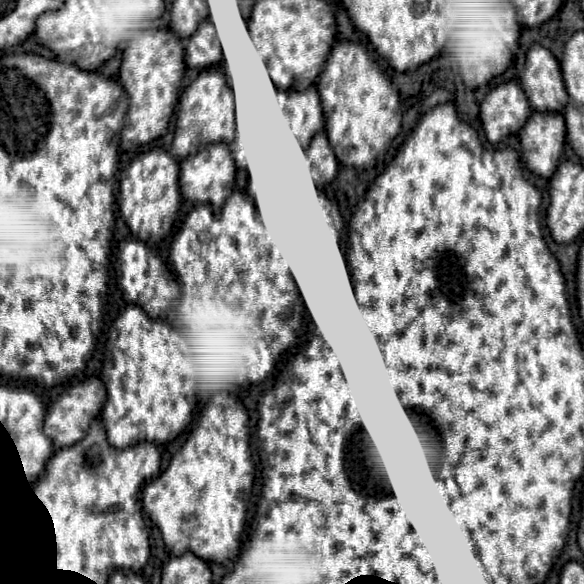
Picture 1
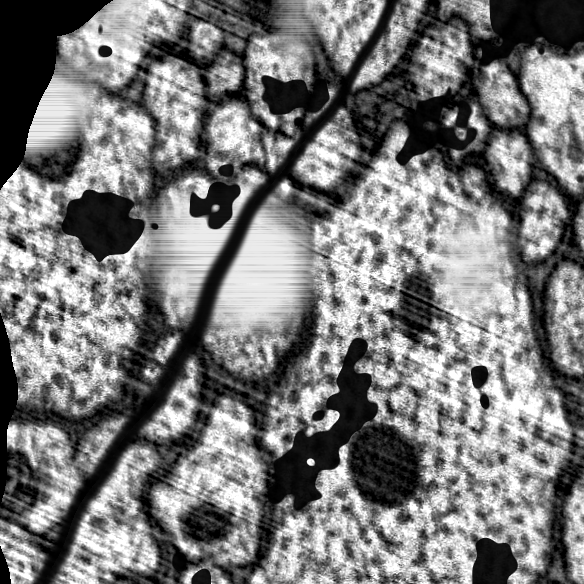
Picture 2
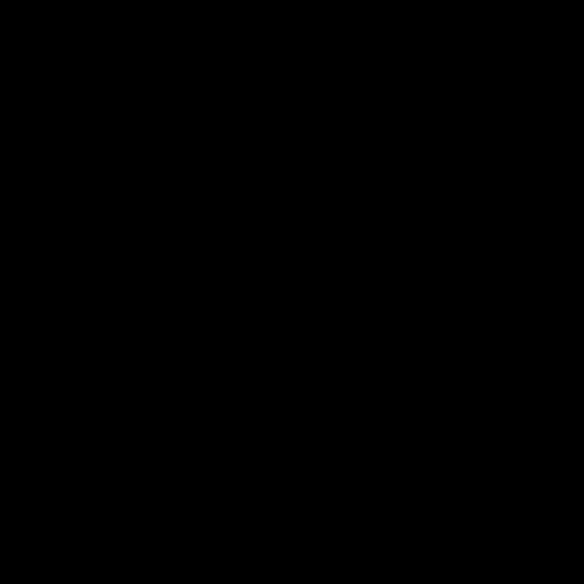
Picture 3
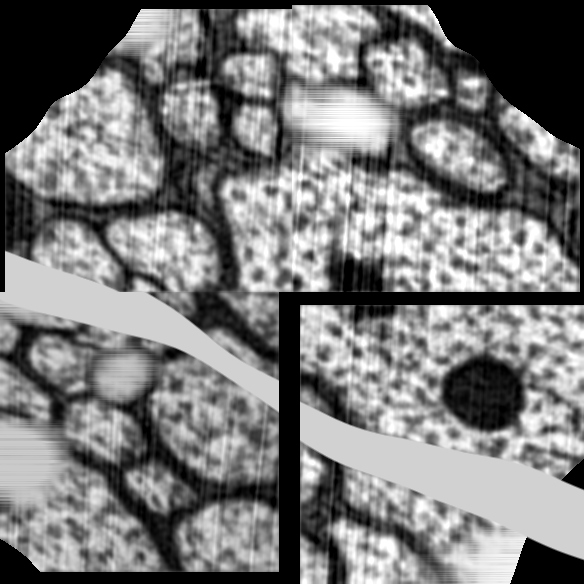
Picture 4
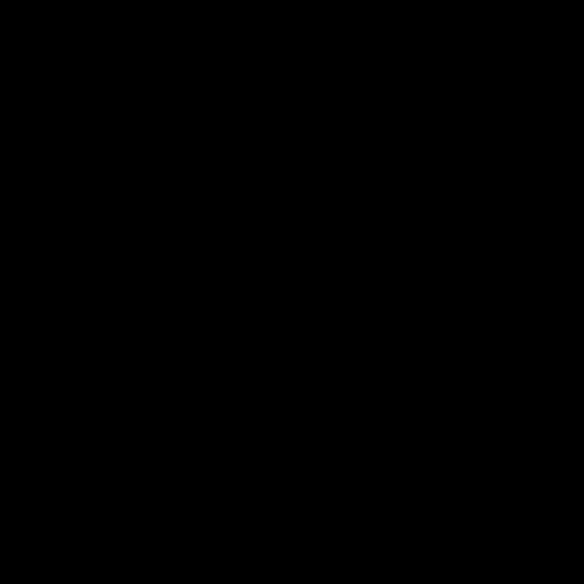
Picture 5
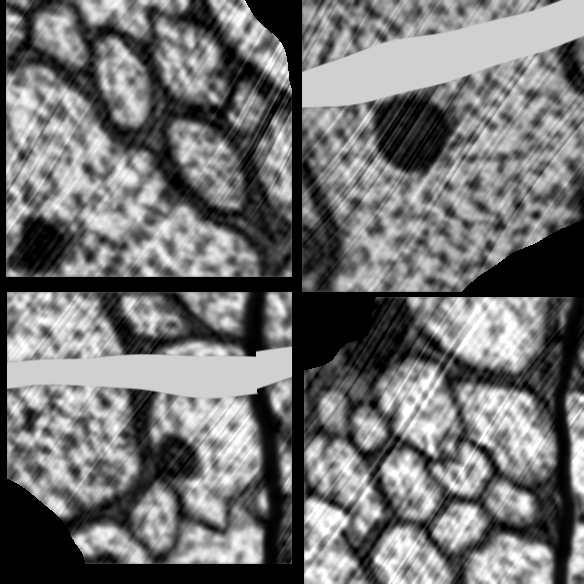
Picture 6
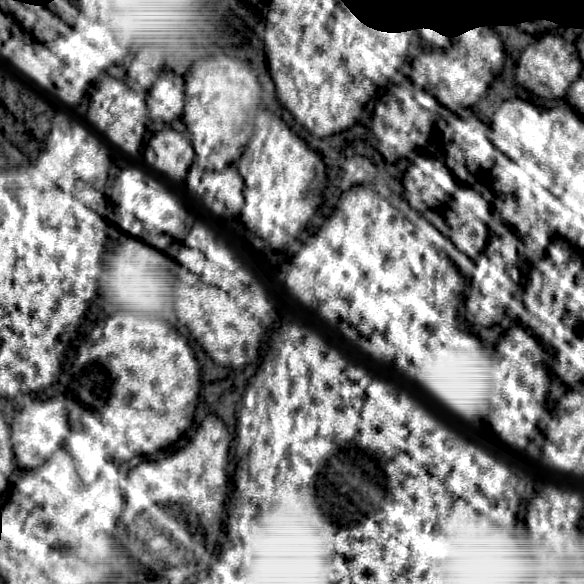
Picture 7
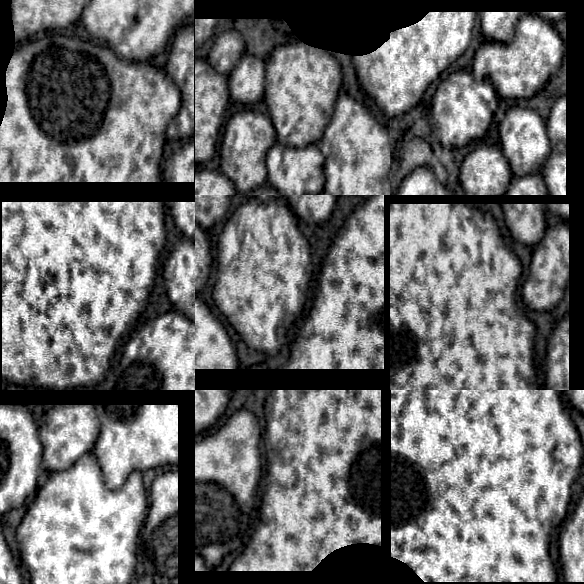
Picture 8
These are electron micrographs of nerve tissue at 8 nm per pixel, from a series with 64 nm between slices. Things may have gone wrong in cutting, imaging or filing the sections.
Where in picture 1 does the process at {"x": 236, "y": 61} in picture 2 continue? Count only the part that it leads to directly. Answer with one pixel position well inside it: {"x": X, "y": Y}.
{"x": 204, "y": 49}

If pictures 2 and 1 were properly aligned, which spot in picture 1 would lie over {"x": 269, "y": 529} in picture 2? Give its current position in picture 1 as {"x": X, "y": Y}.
{"x": 252, "y": 526}

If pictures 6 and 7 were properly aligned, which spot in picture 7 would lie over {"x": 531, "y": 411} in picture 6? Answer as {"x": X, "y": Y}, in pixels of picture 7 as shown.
{"x": 306, "y": 178}

